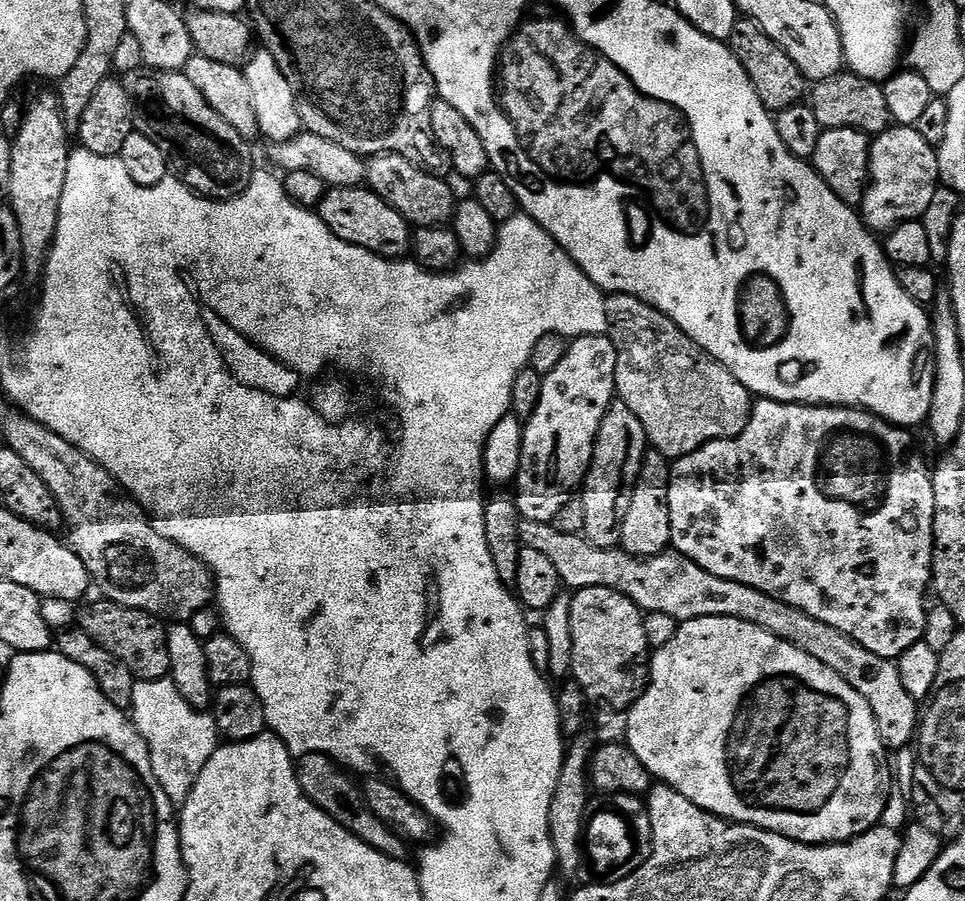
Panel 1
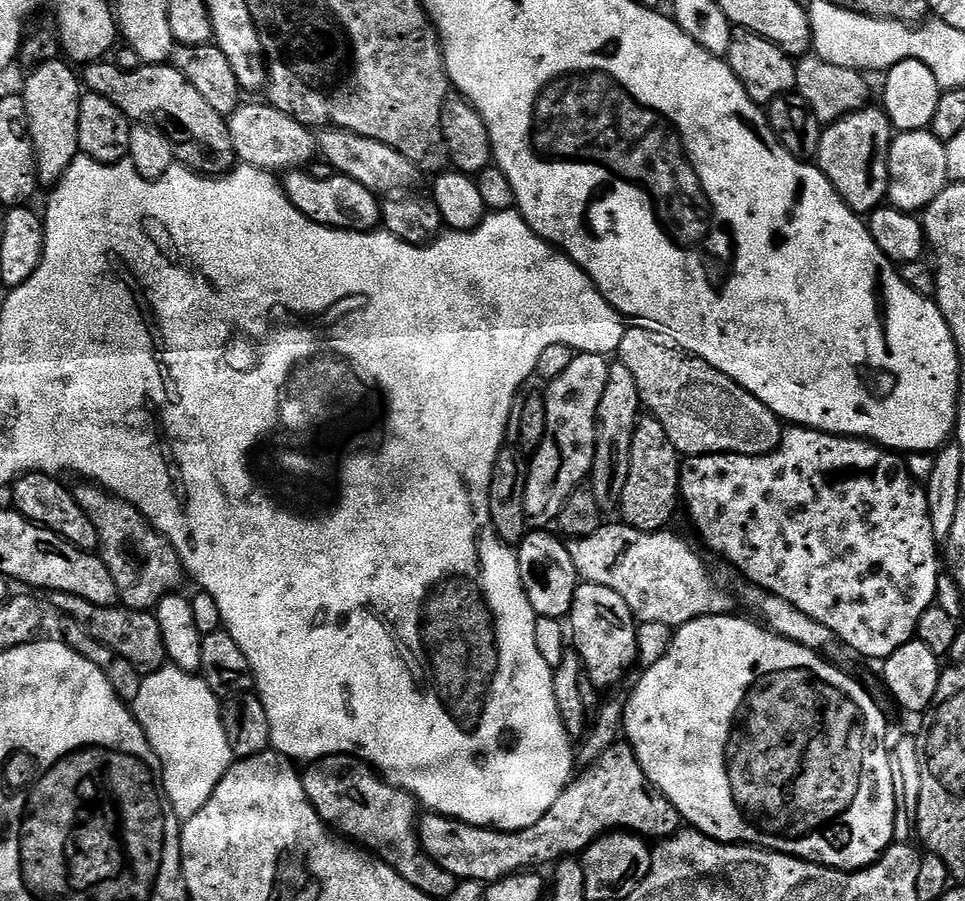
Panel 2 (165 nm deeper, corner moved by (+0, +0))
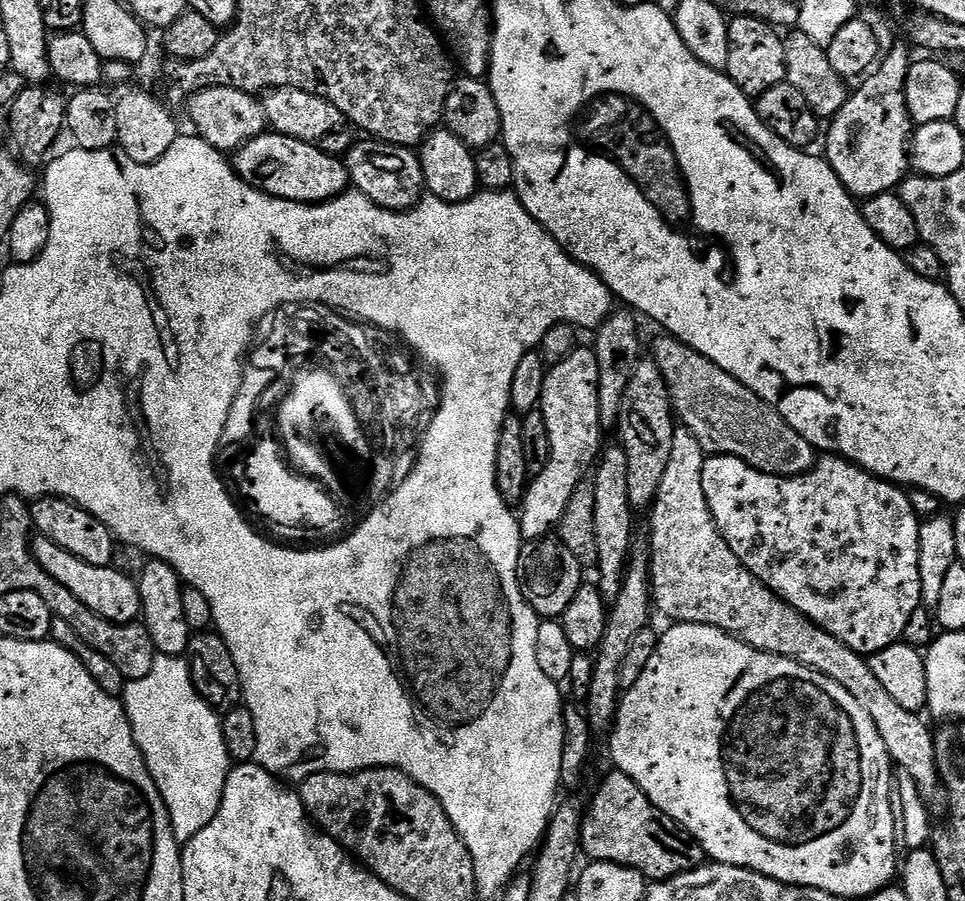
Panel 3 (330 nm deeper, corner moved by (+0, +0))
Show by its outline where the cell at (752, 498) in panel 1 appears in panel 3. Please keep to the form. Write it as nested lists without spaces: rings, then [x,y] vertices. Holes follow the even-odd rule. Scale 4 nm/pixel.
[[[831,454],[821,455],[815,466],[804,476],[771,476],[754,470],[749,464],[733,456],[709,455],[702,466],[702,490],[706,493],[706,502],[710,502],[710,514],[714,514],[716,529],[722,534],[726,546],[734,550],[742,566],[746,566],[746,570],[750,570],[750,574],[754,574],[754,578],[763,582],[775,596],[779,596],[807,620],[826,630],[826,634],[838,638],[838,642],[842,642],[850,650],[861,654],[881,652],[886,646],[897,643],[903,637],[910,618],[921,611],[918,534],[922,520],[921,517],[916,517],[916,508],[908,497],[911,495],[903,487],[879,480],[858,465]]]

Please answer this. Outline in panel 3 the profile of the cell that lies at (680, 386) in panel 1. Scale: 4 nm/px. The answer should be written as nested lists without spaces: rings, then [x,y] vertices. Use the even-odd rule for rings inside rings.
[[[660,334],[652,344],[651,359],[655,360],[658,370],[668,387],[672,399],[672,410],[675,419],[704,448],[705,453],[714,456],[733,456],[746,462],[754,470],[771,476],[804,476],[813,468],[818,459],[818,453],[798,430],[794,430],[776,413],[758,394],[751,392],[742,382],[738,382],[726,370],[714,366],[710,358],[698,354],[690,346],[686,346],[675,336]]]

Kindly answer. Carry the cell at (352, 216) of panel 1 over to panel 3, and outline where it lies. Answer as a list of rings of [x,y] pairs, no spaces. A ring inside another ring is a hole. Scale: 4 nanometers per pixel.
[[[265,130],[261,136],[236,149],[234,167],[237,174],[259,192],[299,204],[325,204],[350,188],[348,166],[341,157],[331,156],[321,152],[317,145],[271,130]]]

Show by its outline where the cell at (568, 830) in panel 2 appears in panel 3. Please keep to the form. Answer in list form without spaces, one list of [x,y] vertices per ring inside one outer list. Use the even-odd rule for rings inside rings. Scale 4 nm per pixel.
[[[619,770],[612,773],[600,784],[592,805],[584,812],[584,824],[580,827],[580,847],[585,857],[592,862],[614,864],[627,868],[652,882],[665,882],[684,872],[693,872],[696,868],[703,868],[706,863],[704,848],[696,843],[680,825],[669,818],[665,812],[658,810],[650,798],[639,788],[630,777]]]

